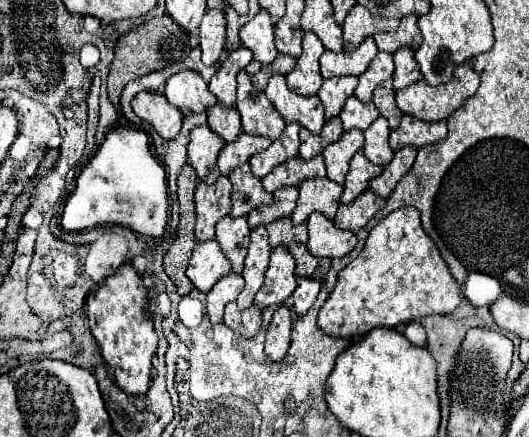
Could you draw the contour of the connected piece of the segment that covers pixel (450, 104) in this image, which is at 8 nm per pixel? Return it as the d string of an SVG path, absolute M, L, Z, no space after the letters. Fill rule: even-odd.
M458 64L454 68L452 78L446 84L440 86L430 86L426 80L416 80L410 86L406 86L406 90L398 90L396 92L396 104L404 114L412 114L416 118L422 118L426 122L436 122L436 120L444 120L448 118L454 110L458 110L466 98L470 98L474 92L478 90L478 72L470 66L470 64Z

